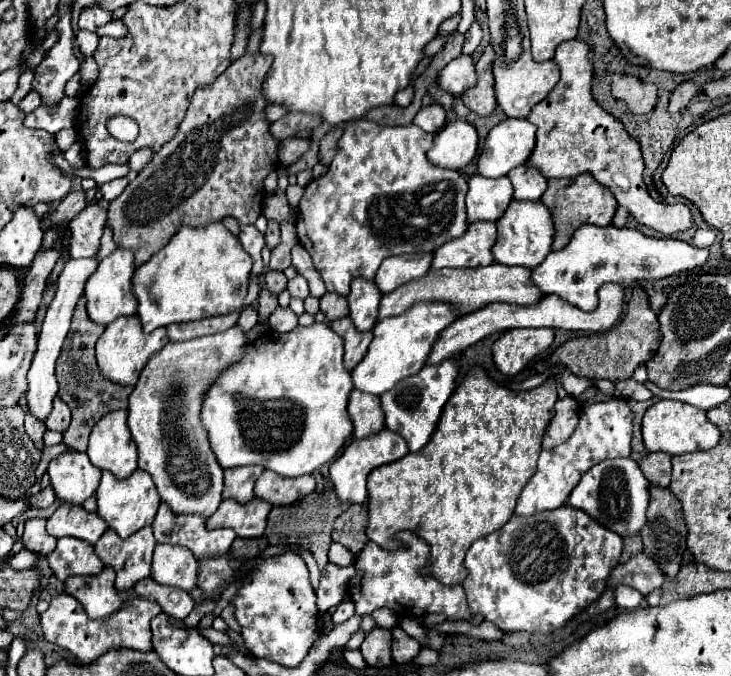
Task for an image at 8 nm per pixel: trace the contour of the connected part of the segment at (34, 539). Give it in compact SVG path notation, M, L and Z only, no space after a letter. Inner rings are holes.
M45 518L27 520L21 540L23 540L23 544L25 544L27 550L37 552L37 554L43 554L43 556L47 556L49 552L53 552L55 550L55 544L57 544L57 540L51 538L45 532Z

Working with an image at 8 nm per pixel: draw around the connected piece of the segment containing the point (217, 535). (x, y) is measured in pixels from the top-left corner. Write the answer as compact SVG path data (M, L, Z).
M161 502L153 520L153 534L159 544L173 544L189 548L197 560L225 556L235 540L233 530L205 530L205 518L197 514L173 514L171 508Z

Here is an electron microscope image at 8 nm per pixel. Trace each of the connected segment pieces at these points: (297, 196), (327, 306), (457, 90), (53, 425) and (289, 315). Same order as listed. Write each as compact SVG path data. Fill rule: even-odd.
M297 184L289 185L286 189L286 197L291 207L297 207L304 193L304 188Z
M327 292L321 296L321 312L327 316L327 322L331 324L337 318L347 316L347 298L335 292Z
M457 56L451 60L441 72L439 72L439 86L455 96L463 94L477 82L477 72L475 72L475 62L471 56Z
M59 396L53 398L53 408L51 408L51 414L47 416L45 420L45 426L47 430L57 430L57 432L63 432L67 426L69 426L69 420L71 420L71 410L65 402L61 402Z
M277 306L269 318L269 326L277 332L287 332L297 326L297 314L289 306Z

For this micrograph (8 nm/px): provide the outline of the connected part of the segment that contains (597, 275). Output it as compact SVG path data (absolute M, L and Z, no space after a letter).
M583 224L583 226L579 226L575 230L573 238L569 240L569 244L563 250L551 252L537 268L533 268L531 282L543 294L563 296L573 306L589 312L589 310L593 310L597 306L597 290L607 282L617 282L617 284L623 284L623 286L631 286L635 280L659 280L659 278L679 274L679 272L695 268L695 266L703 266L707 256L709 256L707 250L695 248L689 242L679 240L679 238L651 238L651 236L645 236L639 230L617 228L613 224L603 226L603 228L593 226L593 224Z

